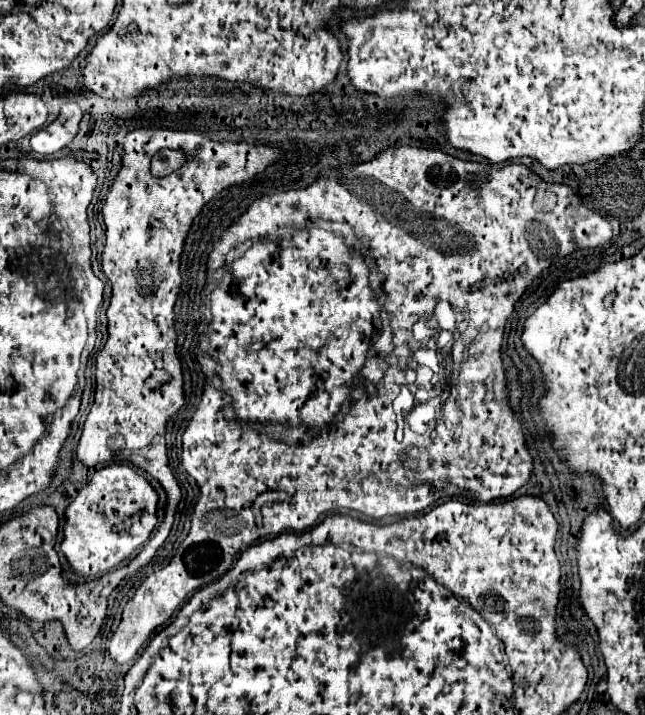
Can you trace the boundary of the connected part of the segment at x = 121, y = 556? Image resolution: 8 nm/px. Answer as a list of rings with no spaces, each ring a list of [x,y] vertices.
[[[121,463],[103,467],[67,507],[61,551],[81,577],[101,577],[143,547],[157,527],[157,507],[157,491],[135,469]]]

